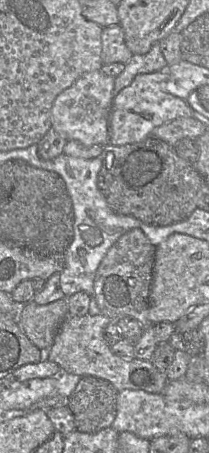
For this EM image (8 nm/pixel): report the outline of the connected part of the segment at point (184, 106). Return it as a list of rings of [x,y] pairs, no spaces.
[[[168,67],[157,72],[138,74],[131,84],[113,99],[110,115],[109,144],[121,146],[138,143],[149,137],[153,130],[178,118],[193,117],[187,100],[174,96],[166,90],[169,79]]]

